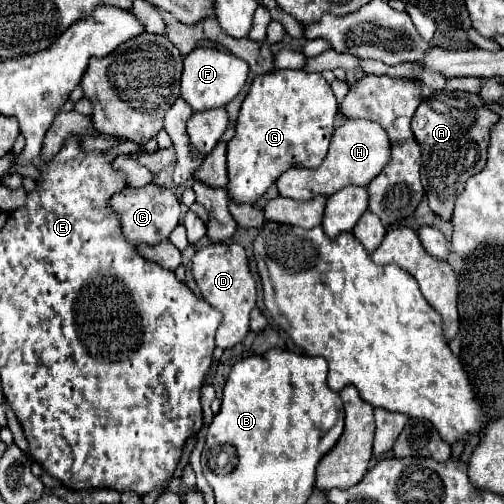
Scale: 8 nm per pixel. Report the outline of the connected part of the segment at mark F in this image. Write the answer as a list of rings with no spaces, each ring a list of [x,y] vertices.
[[[198,47],[184,59],[180,97],[192,107],[192,111],[206,111],[226,107],[244,87],[248,77],[248,63],[232,53],[224,53],[212,47]]]

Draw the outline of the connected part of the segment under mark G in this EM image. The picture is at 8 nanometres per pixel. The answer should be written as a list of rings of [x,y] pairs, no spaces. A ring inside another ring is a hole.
[[[276,69],[260,77],[254,77],[250,91],[240,107],[236,135],[228,141],[228,185],[226,191],[230,199],[238,205],[254,205],[266,189],[290,167],[318,167],[328,151],[330,137],[334,133],[334,117],[338,113],[338,103],[330,89],[330,83],[322,73],[306,73],[304,69]]]

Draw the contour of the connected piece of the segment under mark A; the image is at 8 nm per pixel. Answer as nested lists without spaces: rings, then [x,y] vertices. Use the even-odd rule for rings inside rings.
[[[436,91],[416,109],[412,117],[412,133],[422,147],[422,185],[432,211],[442,219],[450,221],[454,199],[460,189],[464,189],[464,181],[484,169],[490,131],[498,119],[500,117],[486,107],[468,111],[468,93],[464,91]]]

